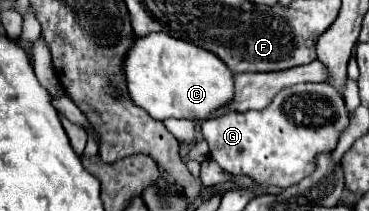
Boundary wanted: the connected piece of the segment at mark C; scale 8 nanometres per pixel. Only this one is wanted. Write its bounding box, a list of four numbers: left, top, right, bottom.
[123,32,235,122]

